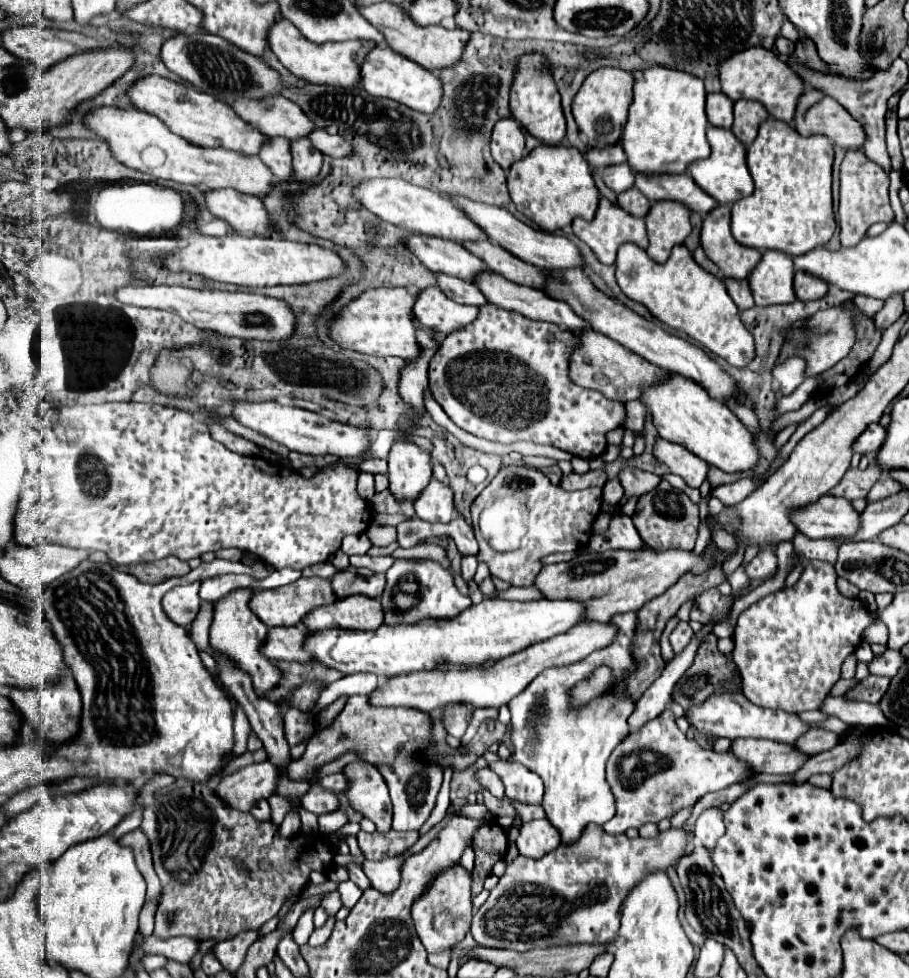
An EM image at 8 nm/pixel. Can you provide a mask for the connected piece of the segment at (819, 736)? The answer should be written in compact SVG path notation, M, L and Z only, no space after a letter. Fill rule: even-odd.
M809 729L805 735L801 735L793 745L803 753L803 755L813 755L821 753L827 749L833 749L837 745L837 733L825 731L825 729Z

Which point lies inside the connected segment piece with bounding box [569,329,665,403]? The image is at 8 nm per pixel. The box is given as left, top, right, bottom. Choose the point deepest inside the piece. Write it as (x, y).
(598, 362)

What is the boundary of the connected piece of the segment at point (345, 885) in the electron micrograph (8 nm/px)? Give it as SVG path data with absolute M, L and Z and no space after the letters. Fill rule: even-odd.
M339 881L337 891L339 891L339 895L341 895L343 905L349 907L349 909L359 901L359 897L361 897L361 893L363 893L361 889L357 889L357 885L355 885L353 881Z

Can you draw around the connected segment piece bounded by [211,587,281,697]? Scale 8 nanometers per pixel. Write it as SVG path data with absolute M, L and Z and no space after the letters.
M237 587L215 603L215 615L213 615L213 623L211 623L211 645L221 655L239 663L239 667L251 675L257 695L263 697L271 687L275 687L279 683L281 673L261 653L261 641L265 639L267 625L249 607L253 595L255 595L255 591L251 587Z

